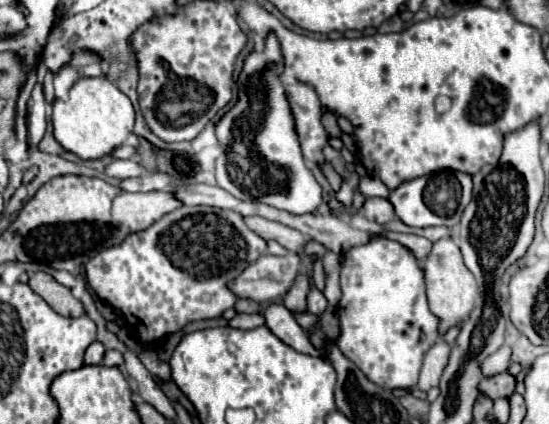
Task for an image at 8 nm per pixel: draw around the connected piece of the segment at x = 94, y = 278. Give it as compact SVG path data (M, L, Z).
M183 205L183 207L177 207L177 211L171 211L169 215L163 215L157 223L153 223L153 227L147 227L145 231L137 231L137 235L129 235L129 239L125 239L125 243L119 243L119 245L111 247L109 251L101 251L101 255L95 255L93 259L89 259L89 263L85 263L85 279L87 279L87 285L95 291L95 295L99 299L107 301L121 317L125 317L125 325L131 327L143 343L153 343L153 341L157 341L165 335L171 335L171 333L179 331L181 327L185 327L191 321L213 319L213 317L219 317L225 309L231 309L235 305L237 297L225 287L227 279L237 277L247 267L247 263L257 261L265 251L267 251L267 241L261 239L259 235L255 235L243 223L243 217L239 213L229 211L229 209L217 209L217 207L185 207Z

